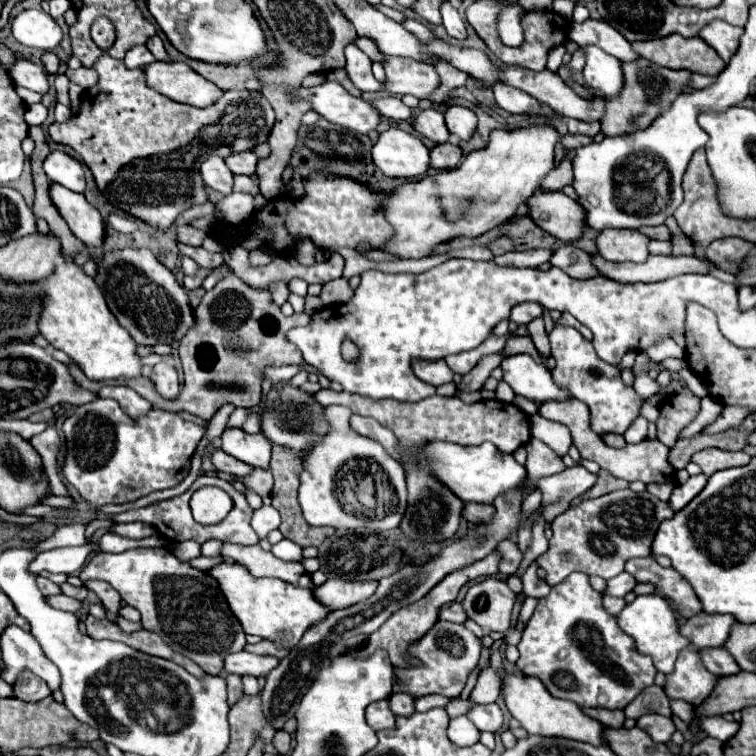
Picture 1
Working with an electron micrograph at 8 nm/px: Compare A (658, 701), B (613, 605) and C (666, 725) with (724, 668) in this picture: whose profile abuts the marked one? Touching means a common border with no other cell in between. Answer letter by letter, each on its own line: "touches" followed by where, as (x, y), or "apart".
A: apart
B: apart
C: apart

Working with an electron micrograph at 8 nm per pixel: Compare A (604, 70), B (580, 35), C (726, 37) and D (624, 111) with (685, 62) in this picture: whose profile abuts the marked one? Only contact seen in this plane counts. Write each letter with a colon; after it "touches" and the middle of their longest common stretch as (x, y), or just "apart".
A: apart
B: touches (633, 50)
C: touches (712, 47)
D: touches (662, 65)

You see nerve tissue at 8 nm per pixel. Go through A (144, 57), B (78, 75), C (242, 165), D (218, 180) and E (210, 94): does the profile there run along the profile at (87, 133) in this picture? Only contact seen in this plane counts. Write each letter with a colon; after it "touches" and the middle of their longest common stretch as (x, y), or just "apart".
A: touches (130, 68)
B: touches (97, 80)
C: touches (237, 152)
D: touches (203, 162)
E: touches (173, 99)

